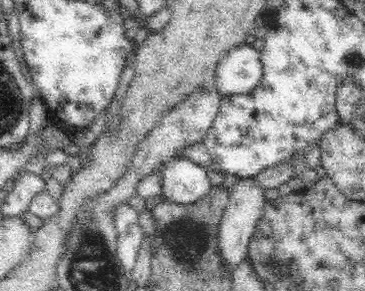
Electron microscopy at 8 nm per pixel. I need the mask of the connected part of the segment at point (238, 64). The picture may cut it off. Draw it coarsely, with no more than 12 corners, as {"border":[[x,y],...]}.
{"border":[[240,44],[219,61],[215,88],[244,98],[262,79],[260,51]]}

